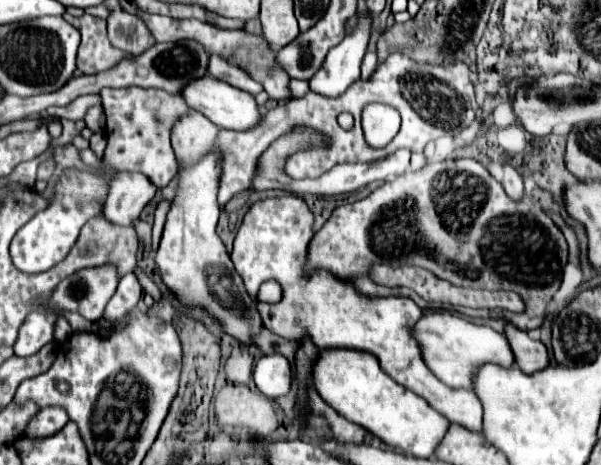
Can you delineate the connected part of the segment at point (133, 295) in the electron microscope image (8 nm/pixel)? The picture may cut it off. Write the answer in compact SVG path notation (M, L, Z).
M134 273L124 275L118 283L116 293L108 301L106 319L122 319L126 311L132 311L136 307L140 297L142 297L142 287L138 283L138 277Z

